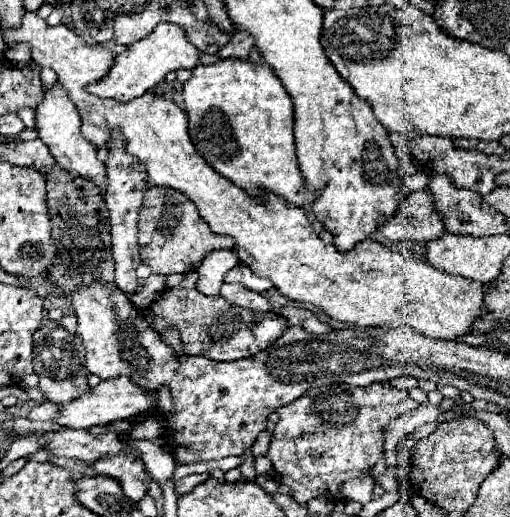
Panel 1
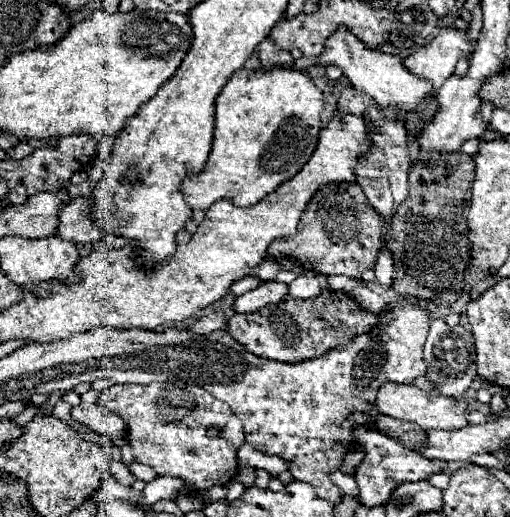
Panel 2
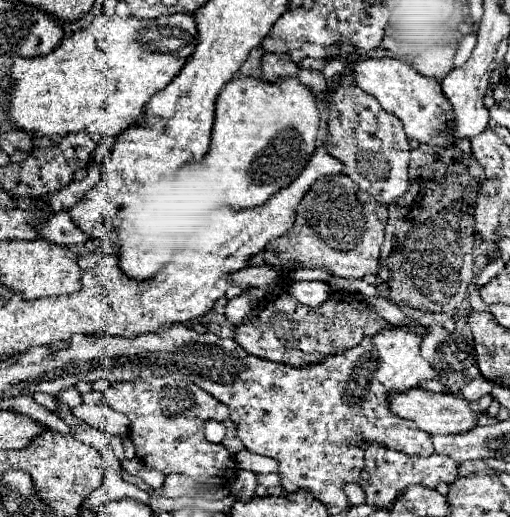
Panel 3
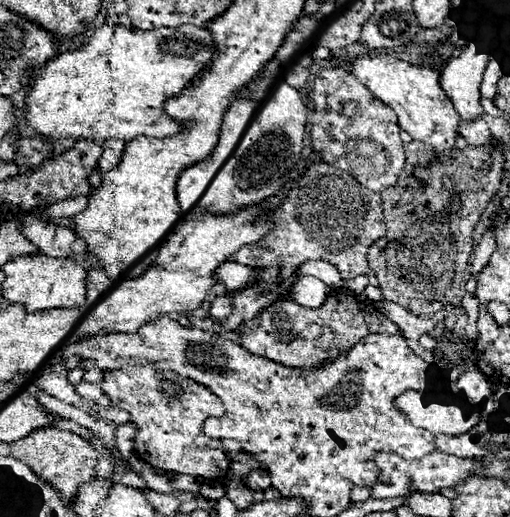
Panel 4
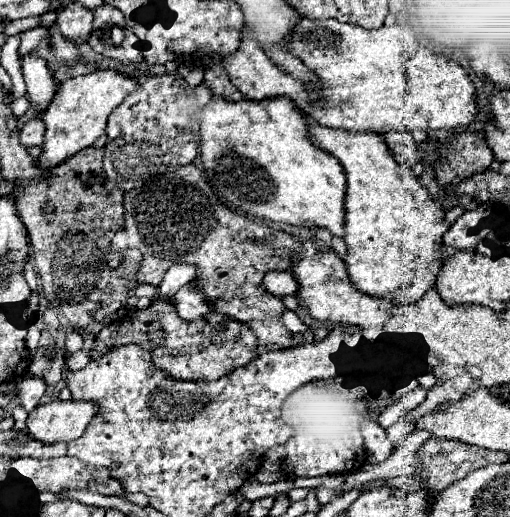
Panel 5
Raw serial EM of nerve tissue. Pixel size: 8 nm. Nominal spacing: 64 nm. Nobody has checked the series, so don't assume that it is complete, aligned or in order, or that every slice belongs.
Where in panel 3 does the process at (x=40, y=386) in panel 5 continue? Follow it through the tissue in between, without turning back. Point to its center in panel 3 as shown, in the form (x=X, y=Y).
(x=479, y=386)

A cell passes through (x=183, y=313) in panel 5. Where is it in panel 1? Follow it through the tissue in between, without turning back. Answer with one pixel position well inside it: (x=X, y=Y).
(x=209, y=273)

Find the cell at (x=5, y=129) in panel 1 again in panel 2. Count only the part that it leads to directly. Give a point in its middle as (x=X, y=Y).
(x=505, y=123)

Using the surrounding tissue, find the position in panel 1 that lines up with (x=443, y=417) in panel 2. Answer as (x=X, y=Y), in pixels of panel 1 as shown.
(x=66, y=417)

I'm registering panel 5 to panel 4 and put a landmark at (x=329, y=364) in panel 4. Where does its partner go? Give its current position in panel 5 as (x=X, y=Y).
(x=176, y=368)

